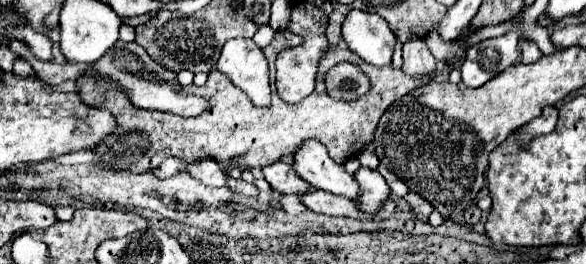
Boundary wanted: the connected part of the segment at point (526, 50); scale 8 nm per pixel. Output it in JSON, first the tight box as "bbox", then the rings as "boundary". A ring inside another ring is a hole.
{"bbox":[521,42,543,64],"boundary":[[[533,42],[521,44],[521,60],[523,60],[523,64],[537,62],[541,56],[543,56],[543,54],[541,54],[541,50],[539,50],[537,44],[533,44]]]}

